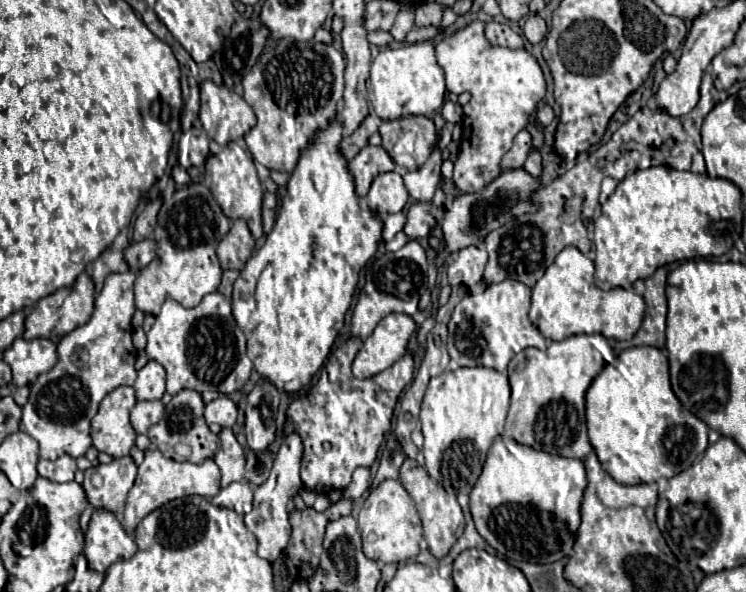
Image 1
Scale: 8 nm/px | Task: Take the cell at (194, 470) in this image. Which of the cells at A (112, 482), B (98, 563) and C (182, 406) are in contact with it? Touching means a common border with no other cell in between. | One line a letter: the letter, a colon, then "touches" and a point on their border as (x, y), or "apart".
A: touches (128, 491)
B: touches (124, 529)
C: touches (179, 460)

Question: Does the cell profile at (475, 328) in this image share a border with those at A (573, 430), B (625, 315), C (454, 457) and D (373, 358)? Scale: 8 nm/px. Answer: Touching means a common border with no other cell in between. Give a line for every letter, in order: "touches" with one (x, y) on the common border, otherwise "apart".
A: touches (523, 350)
B: touches (532, 321)
C: touches (484, 366)
D: apart

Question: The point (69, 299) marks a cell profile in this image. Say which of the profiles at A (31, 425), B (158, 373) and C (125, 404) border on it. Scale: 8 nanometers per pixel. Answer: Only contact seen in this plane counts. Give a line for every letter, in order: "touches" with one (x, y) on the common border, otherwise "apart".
A: touches (86, 321)
B: apart
C: apart

